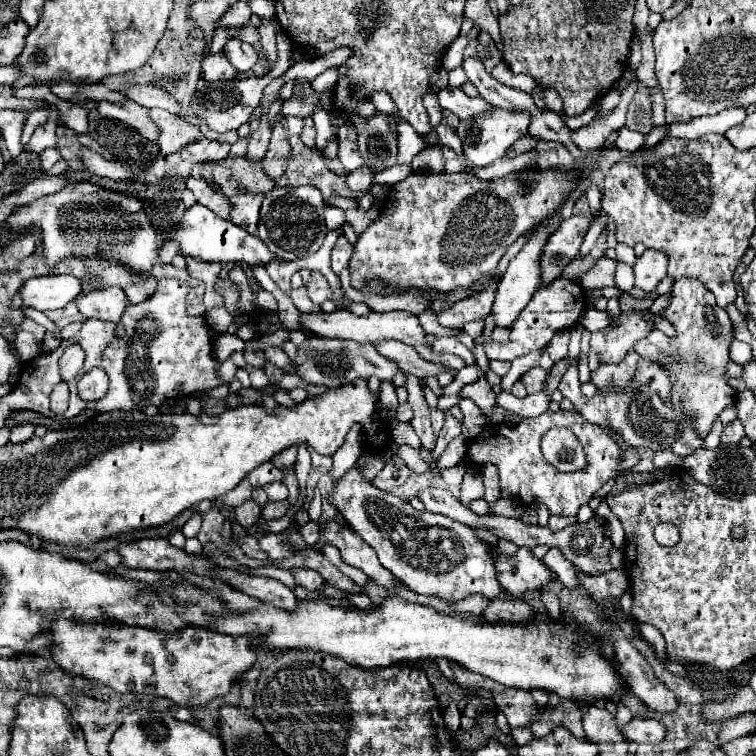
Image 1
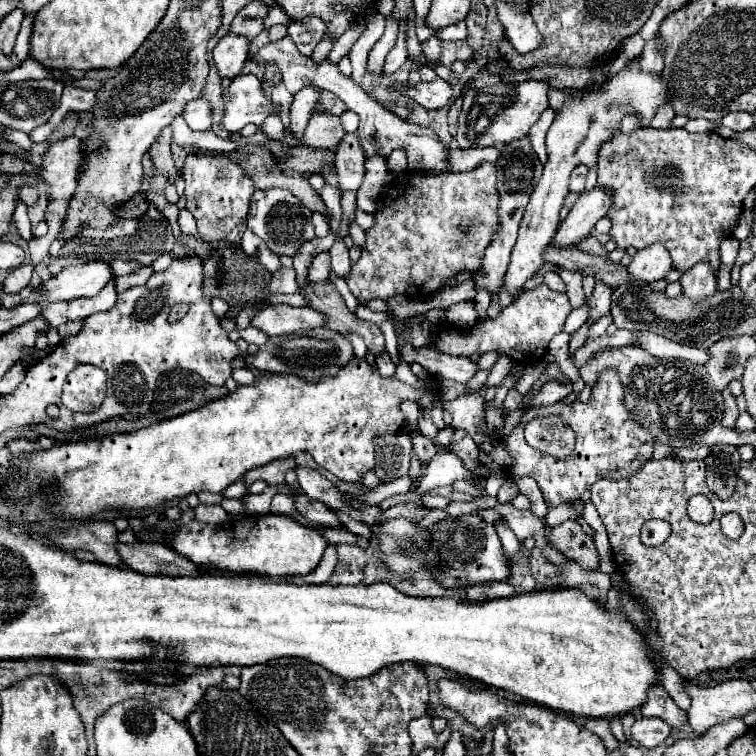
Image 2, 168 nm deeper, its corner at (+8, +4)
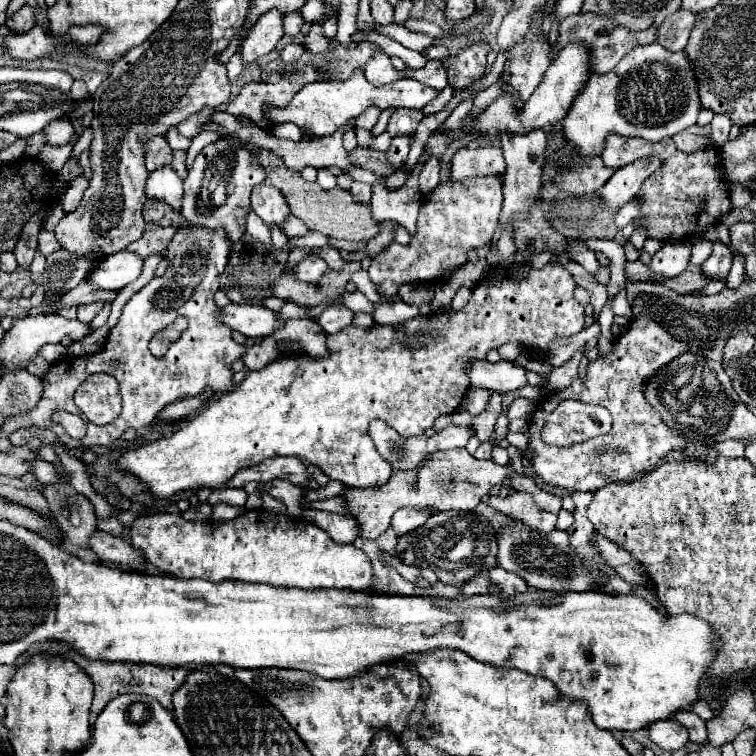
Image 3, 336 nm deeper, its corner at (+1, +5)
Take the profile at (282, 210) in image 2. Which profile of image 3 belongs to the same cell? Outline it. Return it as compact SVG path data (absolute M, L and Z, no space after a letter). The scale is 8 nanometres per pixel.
M261 184L253 188L251 194L251 208L255 210L255 214L259 218L263 218L267 224L283 224L283 220L289 214L289 206L285 202L285 198L281 196L281 192L273 186Z

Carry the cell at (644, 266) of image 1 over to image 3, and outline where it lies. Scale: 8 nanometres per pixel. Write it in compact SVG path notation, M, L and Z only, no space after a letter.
M689 240L687 242L673 242L673 246L663 244L663 248L653 256L649 268L653 272L673 278L673 276L679 276L687 268L689 258L691 258Z

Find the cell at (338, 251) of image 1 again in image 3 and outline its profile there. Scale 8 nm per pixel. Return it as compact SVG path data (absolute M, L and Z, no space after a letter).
M315 254L303 258L295 268L295 278L301 282L317 282L317 278L321 278L327 270L327 262Z

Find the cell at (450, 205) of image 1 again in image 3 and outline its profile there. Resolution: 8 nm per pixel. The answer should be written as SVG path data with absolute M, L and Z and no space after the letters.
M483 176L477 180L461 180L461 182L445 182L439 184L429 202L421 204L417 234L411 238L409 246L401 246L393 242L387 250L377 254L369 266L371 280L379 286L381 294L395 296L401 284L415 282L441 282L445 280L457 266L467 262L467 252L485 246L491 242L499 214L501 214L501 178L499 176Z

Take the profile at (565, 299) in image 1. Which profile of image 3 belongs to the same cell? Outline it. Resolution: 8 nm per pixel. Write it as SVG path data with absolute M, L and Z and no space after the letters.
M547 264L545 268L541 270L529 270L529 274L525 278L511 278L511 274L507 274L503 268L489 268L485 278L473 288L473 294L467 302L465 308L461 310L441 310L437 314L431 314L431 316L417 316L407 324L407 348L405 348L405 326L381 326L381 324L373 324L371 328L357 328L357 326L347 326L343 330L339 330L337 334L327 334L327 346L329 346L329 356L327 358L305 358L305 356L293 356L293 358L279 358L277 362L271 362L269 366L265 366L265 370L257 370L257 372L249 372L247 378L231 392L225 392L223 396L219 396L213 404L205 406L199 416L195 416L193 420L189 420L183 430L175 432L171 438L163 438L163 440L157 440L157 442L149 442L149 444L143 444L135 450L129 450L121 456L121 460L117 462L119 468L123 470L129 470L131 474L135 474L137 478L141 478L141 482L145 482L153 494L161 496L161 498L167 498L179 490L189 490L189 488L211 488L211 490L221 490L225 486L225 482L229 478L233 478L233 474L237 470L243 470L243 468L249 468L257 462L263 462L267 458L275 458L277 454L279 456L297 456L301 460L307 460L315 466L319 466L323 470L323 474L327 474L329 480L337 480L337 482L343 482L345 486L351 486L351 488L369 488L369 486L383 486L389 476L391 476L391 464L377 452L375 444L371 444L371 438L367 434L367 426L373 418L381 418L383 422L387 424L393 424L393 428L401 434L401 436L419 436L423 434L427 428L433 426L435 418L437 416L443 416L443 414L451 414L457 410L457 406L461 404L467 388L469 388L469 376L467 376L467 368L469 368L469 362L473 360L485 360L487 352L489 350L497 350L499 346L507 344L507 342L513 342L513 340L519 340L521 344L525 344L527 348L539 348L539 350L547 350L549 342L555 338L555 336L573 336L577 332L583 330L583 320L585 320L585 314L583 314L583 306L573 298L573 290L575 290L575 280L573 276L563 268L563 266L551 266Z

